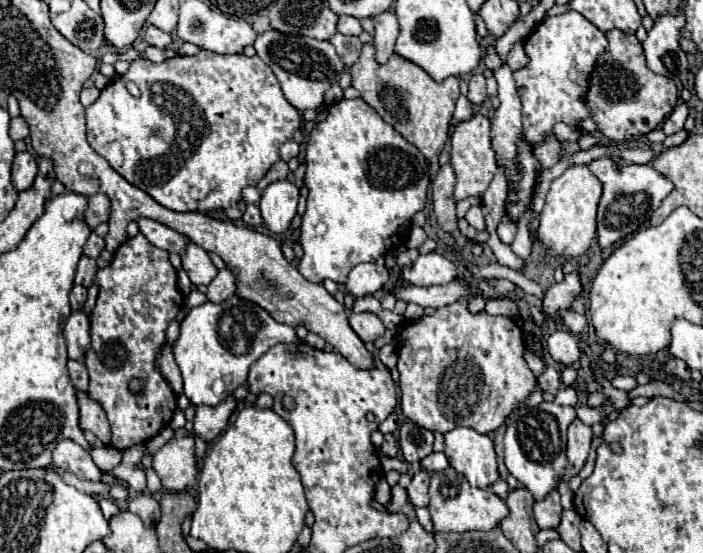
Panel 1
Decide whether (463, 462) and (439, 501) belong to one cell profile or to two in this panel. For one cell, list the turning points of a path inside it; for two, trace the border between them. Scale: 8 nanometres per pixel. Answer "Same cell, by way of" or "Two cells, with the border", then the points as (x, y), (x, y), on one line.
Two cells, with the border (450, 466), (452, 466), (458, 473), (461, 473), (464, 477), (466, 477), (468, 483), (473, 488), (490, 488)

